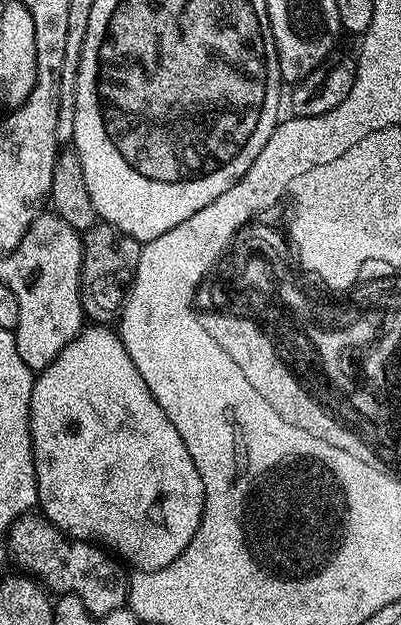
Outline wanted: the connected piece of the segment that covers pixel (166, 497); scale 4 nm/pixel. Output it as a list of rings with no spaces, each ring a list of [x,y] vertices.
[[[83,327],[76,339],[68,342],[68,346],[60,350],[58,357],[34,377],[34,389],[30,399],[30,437],[36,466],[38,508],[41,515],[52,521],[60,531],[73,536],[74,539],[89,540],[99,546],[105,546],[115,557],[121,558],[127,565],[130,563],[131,569],[151,572],[160,570],[160,566],[168,566],[168,562],[180,558],[188,542],[192,542],[200,526],[200,518],[204,510],[204,498],[206,497],[204,482],[200,478],[200,470],[196,470],[196,462],[192,462],[192,454],[188,454],[188,446],[184,446],[184,438],[176,434],[176,426],[172,426],[172,422],[168,422],[168,414],[160,410],[160,402],[156,402],[152,390],[148,390],[148,382],[140,378],[140,370],[136,370],[136,362],[132,362],[121,335],[115,329],[113,332],[110,328],[113,327]]]

